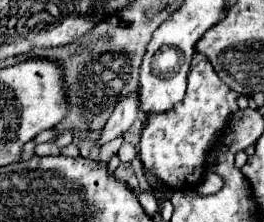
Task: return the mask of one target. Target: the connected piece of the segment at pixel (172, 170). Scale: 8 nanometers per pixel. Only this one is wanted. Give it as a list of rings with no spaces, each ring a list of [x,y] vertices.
[[[209,61],[197,63],[189,73],[185,99],[171,111],[149,115],[139,145],[139,159],[143,161],[143,167],[153,169],[171,189],[185,191],[195,187],[205,173],[205,159],[211,147],[221,139],[229,117],[239,109],[237,97],[239,95],[217,77]]]

